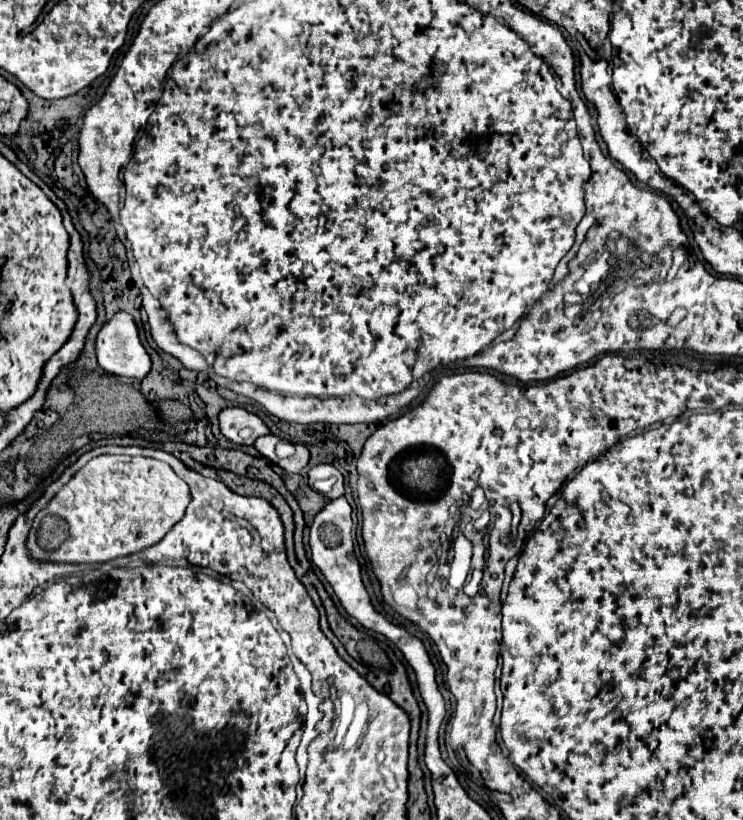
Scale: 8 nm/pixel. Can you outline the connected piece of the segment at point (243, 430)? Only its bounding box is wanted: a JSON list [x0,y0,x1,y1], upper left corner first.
[218,408,270,444]

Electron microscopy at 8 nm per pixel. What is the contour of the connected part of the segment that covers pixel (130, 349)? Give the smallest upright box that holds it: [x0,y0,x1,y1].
[96,312,150,378]

